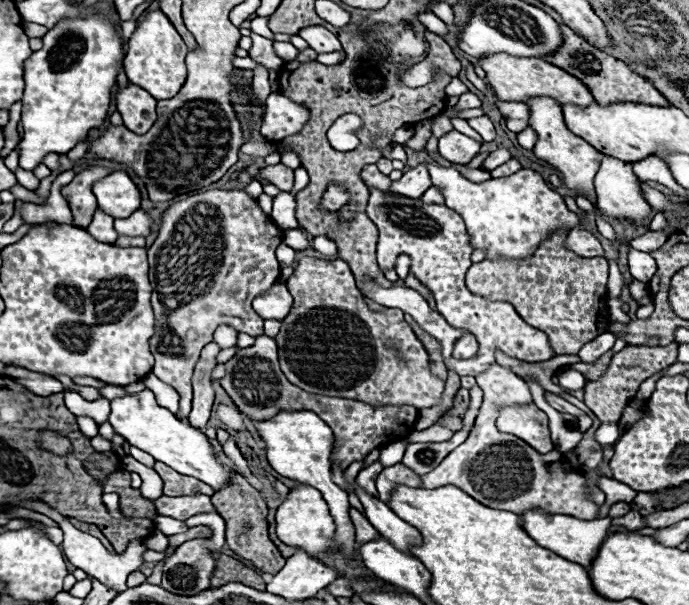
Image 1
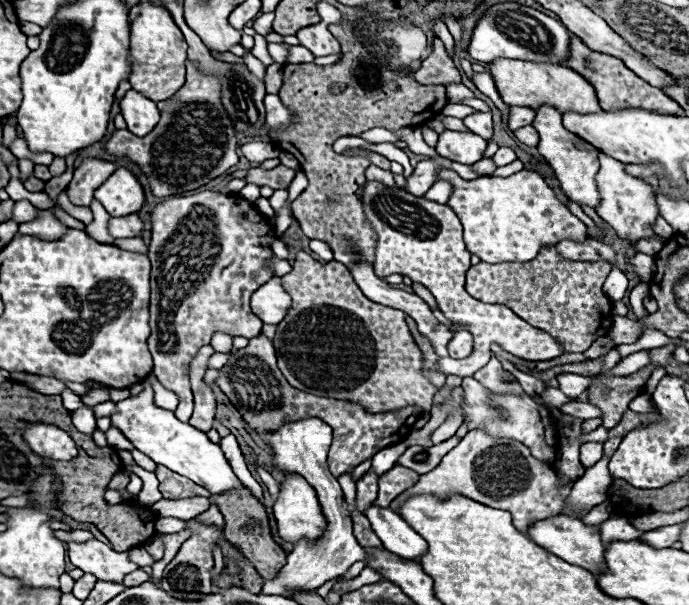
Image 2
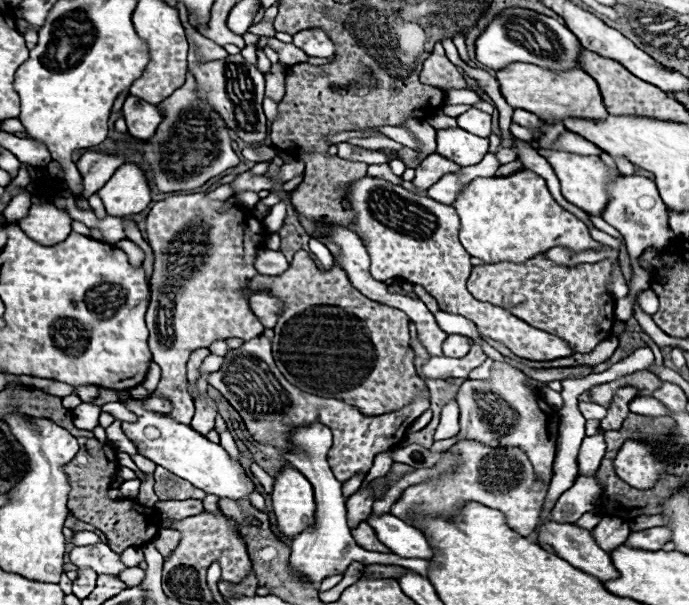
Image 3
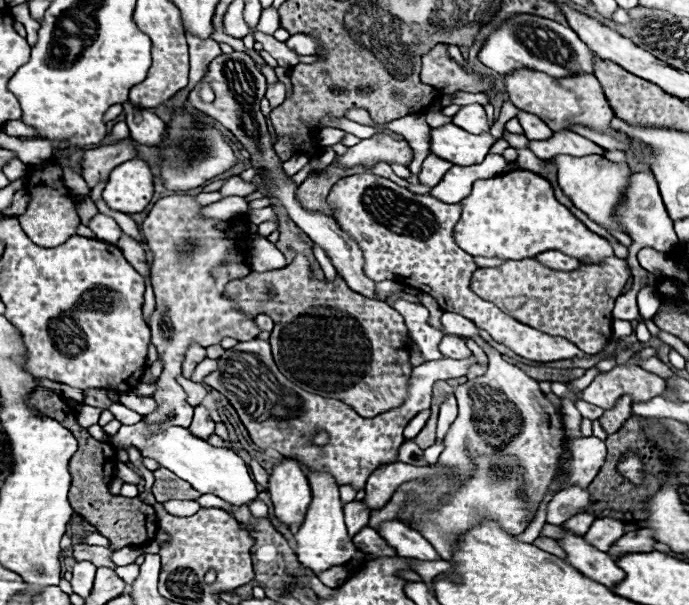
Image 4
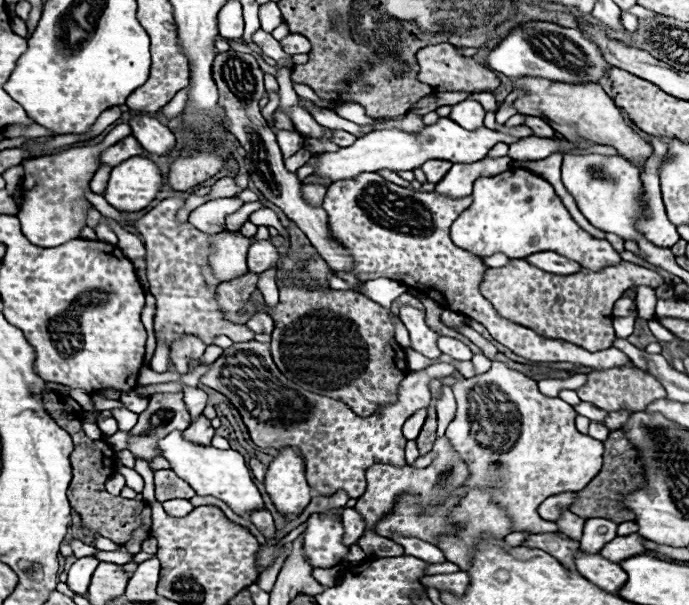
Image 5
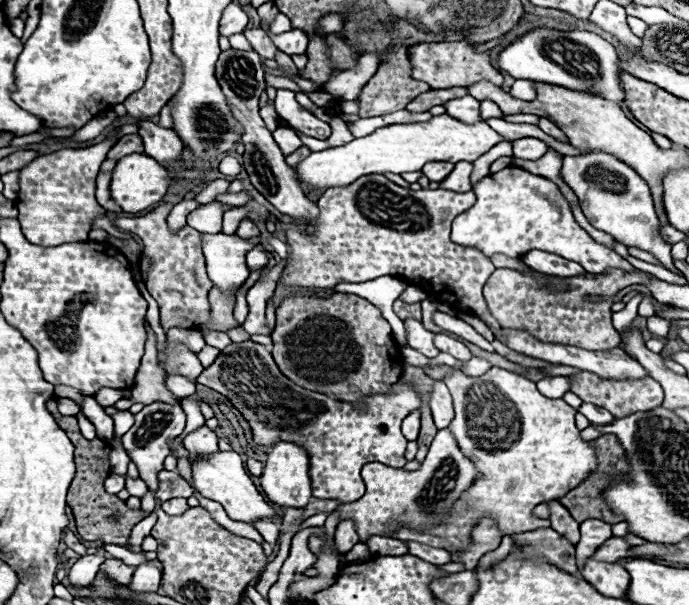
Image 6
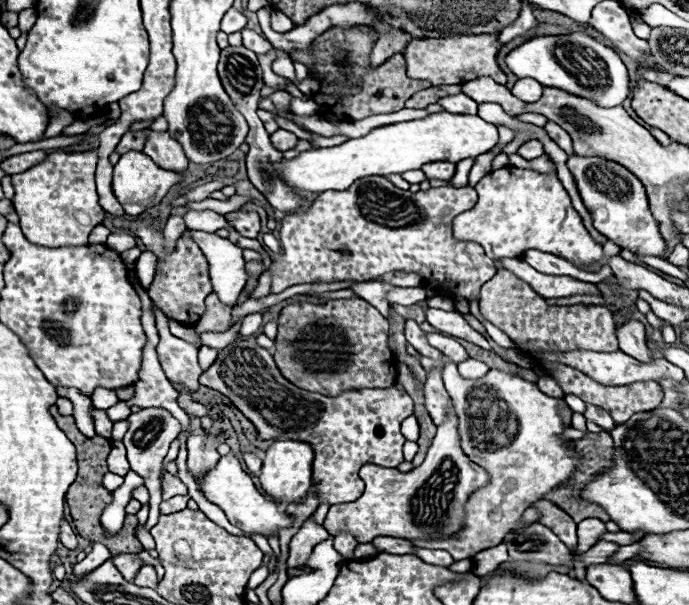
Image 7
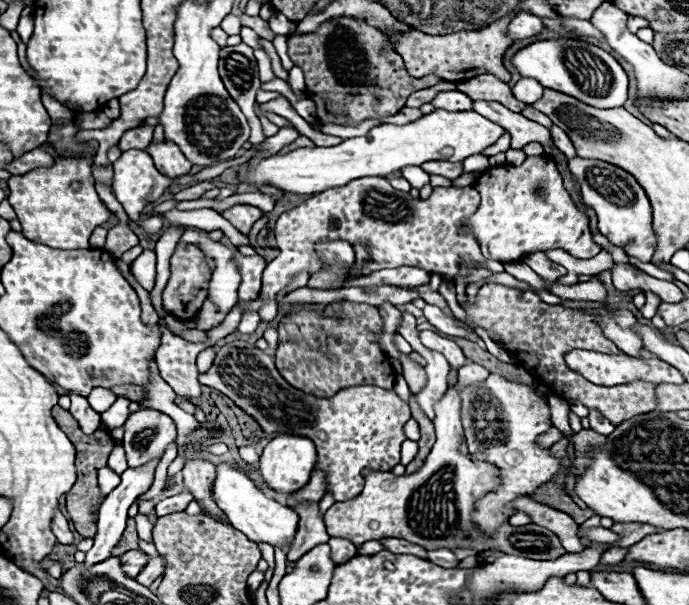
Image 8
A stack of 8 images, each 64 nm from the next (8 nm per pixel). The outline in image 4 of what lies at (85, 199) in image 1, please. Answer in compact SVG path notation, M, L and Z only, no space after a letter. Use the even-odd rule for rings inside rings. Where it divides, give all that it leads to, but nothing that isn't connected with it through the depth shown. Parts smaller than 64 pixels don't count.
M124 140L120 144L114 146L102 146L102 148L94 148L94 150L86 150L84 160L82 160L82 176L86 180L86 184L90 188L94 188L98 182L108 180L110 172L132 160L136 154L134 146L130 144L130 140Z

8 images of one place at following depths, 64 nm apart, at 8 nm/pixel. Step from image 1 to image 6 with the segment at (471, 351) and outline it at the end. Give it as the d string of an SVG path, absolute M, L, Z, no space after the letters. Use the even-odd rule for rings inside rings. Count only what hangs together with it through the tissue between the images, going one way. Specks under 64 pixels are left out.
M436 334L436 336L434 336L434 344L436 344L436 348L438 348L440 352L446 352L446 354L454 356L456 360L468 362L468 360L472 358L470 350L468 350L460 340L450 338L450 336L446 336L446 334Z

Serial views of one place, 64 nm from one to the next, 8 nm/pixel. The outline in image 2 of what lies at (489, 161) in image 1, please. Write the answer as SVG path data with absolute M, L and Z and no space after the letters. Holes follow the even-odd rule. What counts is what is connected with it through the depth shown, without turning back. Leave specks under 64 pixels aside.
M506 146L498 148L496 154L492 156L492 162L494 162L496 166L506 166L506 164L510 164L510 162L514 162L514 160L516 160L514 150L512 150L512 148L506 148Z

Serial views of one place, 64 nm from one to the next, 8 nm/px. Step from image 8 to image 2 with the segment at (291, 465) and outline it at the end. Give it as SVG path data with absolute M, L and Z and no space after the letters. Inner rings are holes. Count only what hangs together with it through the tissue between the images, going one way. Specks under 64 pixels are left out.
M286 474L286 480L282 482L282 488L280 488L280 496L274 504L274 516L278 522L280 538L286 542L292 542L292 544L296 544L300 540L308 540L312 544L328 528L324 514L322 514L322 506L316 496L316 490L306 480L300 480L300 476L296 476L296 474Z

